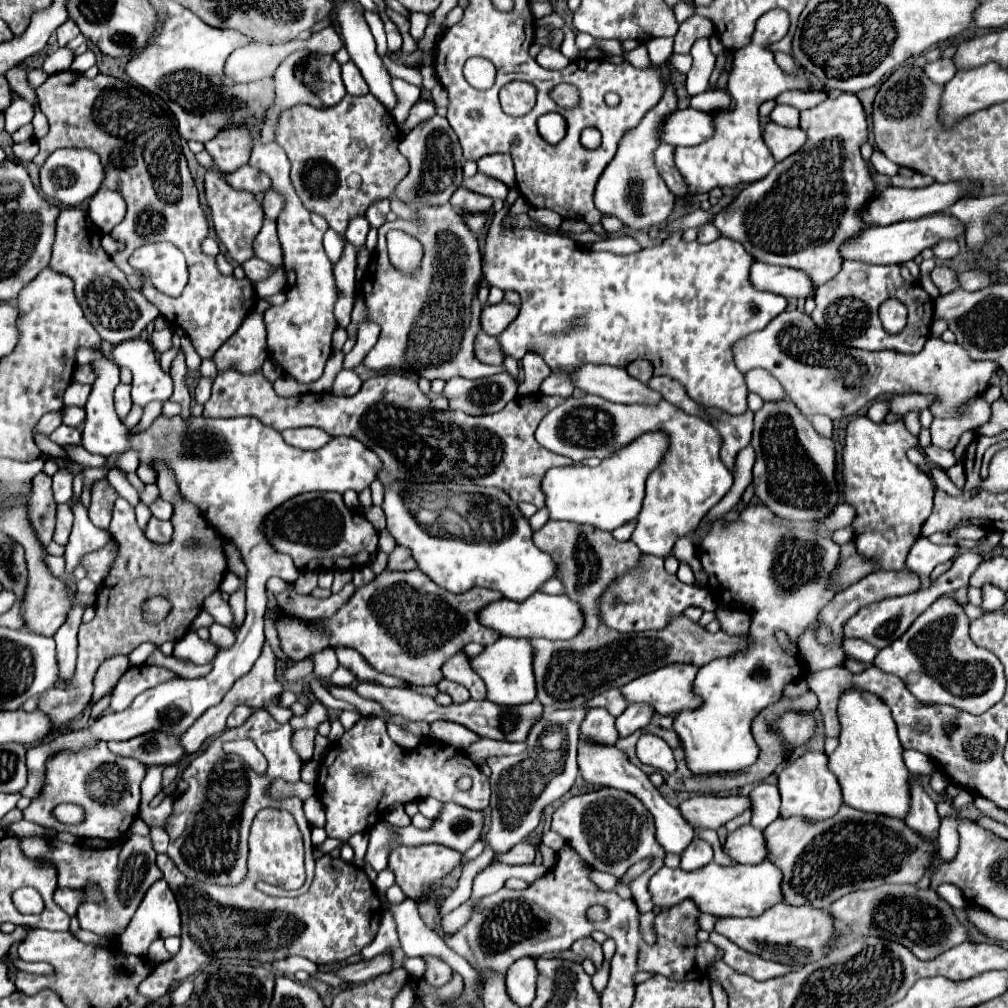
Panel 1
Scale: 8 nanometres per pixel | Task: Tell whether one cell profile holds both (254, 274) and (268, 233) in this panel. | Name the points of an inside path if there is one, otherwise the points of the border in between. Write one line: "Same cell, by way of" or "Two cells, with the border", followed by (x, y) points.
Two cells, with the border (254, 256), (259, 257), (262, 261), (266, 261), (266, 263), (269, 263), (273, 266)

